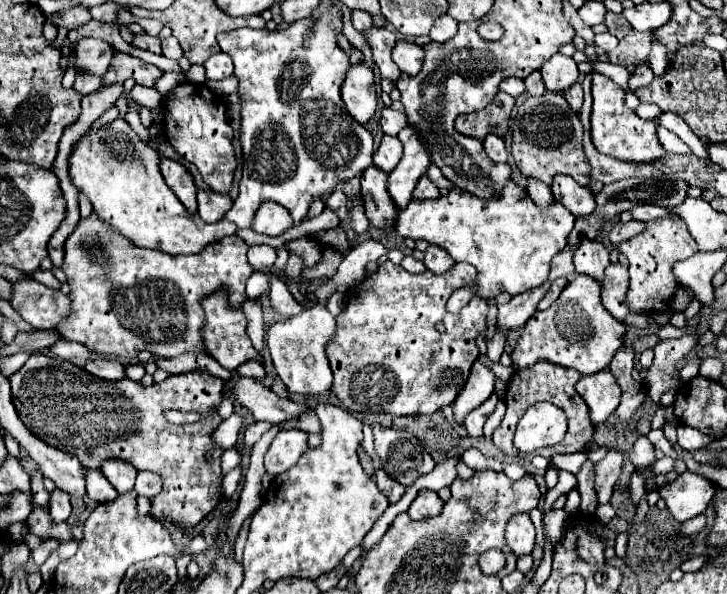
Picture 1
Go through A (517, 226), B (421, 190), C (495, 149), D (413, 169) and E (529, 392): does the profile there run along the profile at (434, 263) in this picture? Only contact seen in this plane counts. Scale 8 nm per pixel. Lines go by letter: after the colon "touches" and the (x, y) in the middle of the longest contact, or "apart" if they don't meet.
A: touches (444, 250)
B: apart
C: apart
D: apart
E: apart

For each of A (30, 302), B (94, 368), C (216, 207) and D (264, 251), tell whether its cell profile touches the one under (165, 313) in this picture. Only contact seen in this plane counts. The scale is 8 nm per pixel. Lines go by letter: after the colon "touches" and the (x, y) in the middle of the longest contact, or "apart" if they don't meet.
A: touches (66, 313)
B: touches (109, 357)
C: apart
D: touches (248, 259)

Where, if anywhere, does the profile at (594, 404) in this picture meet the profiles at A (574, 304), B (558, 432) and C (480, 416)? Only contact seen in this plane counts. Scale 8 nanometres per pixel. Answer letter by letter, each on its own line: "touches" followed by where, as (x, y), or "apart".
A: touches (595, 372)
B: apart
C: apart

